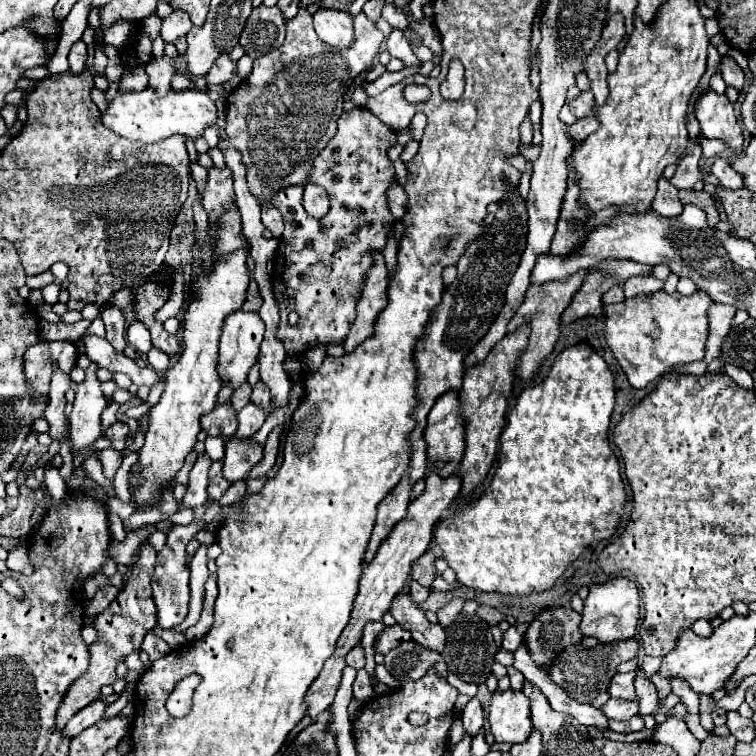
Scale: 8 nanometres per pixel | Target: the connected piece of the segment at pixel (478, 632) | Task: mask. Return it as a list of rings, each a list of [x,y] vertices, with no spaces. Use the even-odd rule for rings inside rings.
[[[460,614],[448,628],[446,628],[446,650],[442,650],[442,656],[452,672],[456,672],[464,682],[474,682],[474,684],[484,684],[486,678],[492,674],[492,664],[494,656],[498,652],[498,646],[488,630],[488,624],[482,622],[478,616],[464,616]]]

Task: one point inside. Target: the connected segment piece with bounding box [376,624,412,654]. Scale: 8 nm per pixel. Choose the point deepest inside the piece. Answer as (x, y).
(391, 637)

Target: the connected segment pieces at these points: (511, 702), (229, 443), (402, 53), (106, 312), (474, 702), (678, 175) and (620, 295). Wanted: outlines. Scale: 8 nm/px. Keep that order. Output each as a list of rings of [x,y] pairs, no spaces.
[[[508,688],[504,692],[496,690],[490,702],[490,732],[496,742],[518,744],[532,730],[530,722],[530,698],[522,690]]]
[[[224,438],[226,442],[226,456],[224,456],[224,470],[222,474],[230,482],[244,480],[250,468],[262,458],[262,446],[252,438]]]
[[[392,30],[390,36],[386,38],[386,46],[388,46],[388,52],[392,54],[392,58],[400,58],[406,66],[410,64],[418,64],[420,60],[414,56],[414,52],[410,50],[410,44],[408,40],[404,38],[404,34],[400,30]]]
[[[104,306],[100,316],[102,316],[104,326],[106,326],[106,340],[108,340],[118,352],[122,352],[124,346],[126,346],[126,338],[124,338],[124,332],[126,332],[124,310],[118,308],[118,306]]]
[[[474,696],[462,710],[462,722],[464,722],[464,730],[468,734],[476,734],[482,726],[484,726],[484,710],[480,700]]]
[[[696,144],[694,148],[688,150],[688,154],[680,160],[670,184],[676,186],[676,188],[686,188],[686,190],[692,190],[694,184],[698,180],[702,180],[702,172],[698,168],[700,164],[700,156],[702,156],[702,146]]]
[[[622,286],[610,288],[610,290],[604,294],[604,298],[602,298],[604,304],[616,304],[616,302],[624,302],[624,300],[626,300],[626,298],[624,298],[624,290],[622,290]]]

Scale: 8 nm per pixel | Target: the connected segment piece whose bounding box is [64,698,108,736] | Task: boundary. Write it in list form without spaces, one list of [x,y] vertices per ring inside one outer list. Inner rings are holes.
[[[102,698],[94,700],[90,706],[82,708],[80,712],[76,712],[76,714],[70,718],[70,722],[68,722],[66,728],[64,728],[64,734],[66,734],[66,736],[78,736],[84,728],[92,726],[94,722],[98,722],[98,720],[104,716],[106,706],[108,706],[108,704],[106,704]]]

